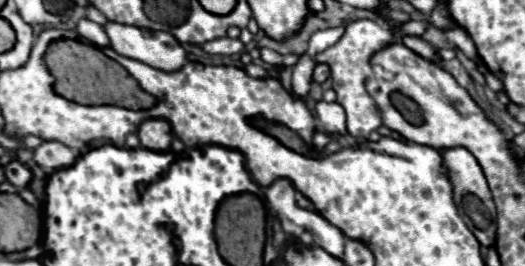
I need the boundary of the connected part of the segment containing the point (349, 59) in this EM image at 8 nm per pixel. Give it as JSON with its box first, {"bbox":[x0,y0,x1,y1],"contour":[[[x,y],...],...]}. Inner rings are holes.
{"bbox":[314,20,396,140],"contour":[[[354,20],[346,26],[344,36],[334,46],[330,46],[328,50],[314,56],[316,62],[324,62],[324,64],[330,66],[330,70],[332,70],[332,90],[336,92],[338,104],[342,104],[342,108],[346,110],[346,130],[348,130],[350,136],[354,136],[358,140],[366,140],[370,132],[374,132],[382,126],[380,110],[378,110],[376,102],[368,96],[364,84],[366,84],[368,74],[370,74],[370,58],[378,50],[382,50],[382,48],[386,48],[388,44],[394,44],[394,42],[396,42],[396,38],[394,38],[392,30],[382,28],[374,20]]]}

